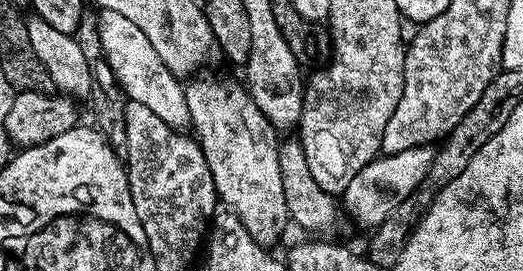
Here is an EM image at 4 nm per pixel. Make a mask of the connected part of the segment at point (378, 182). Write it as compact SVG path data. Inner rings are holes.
M426 144L410 150L402 150L398 154L377 156L375 160L371 160L366 166L362 166L362 170L358 170L358 174L354 174L350 186L346 186L346 190L342 194L343 211L345 208L362 227L368 228L367 230L376 229L387 216L398 210L398 206L402 202L406 202L406 198L410 198L410 194L414 194L414 190L426 178L426 174L430 170L430 162L434 157L436 157L436 148Z

